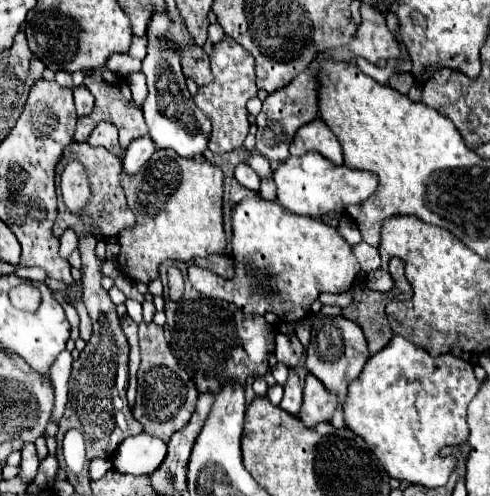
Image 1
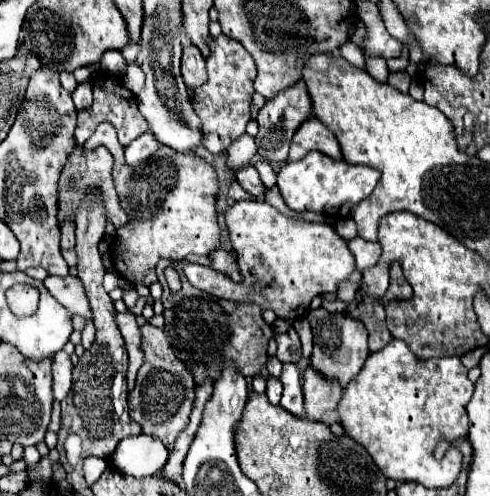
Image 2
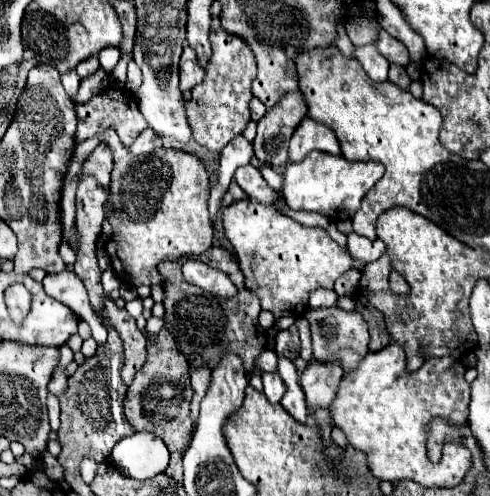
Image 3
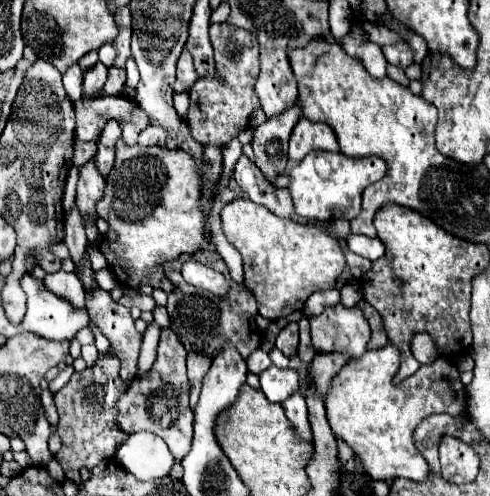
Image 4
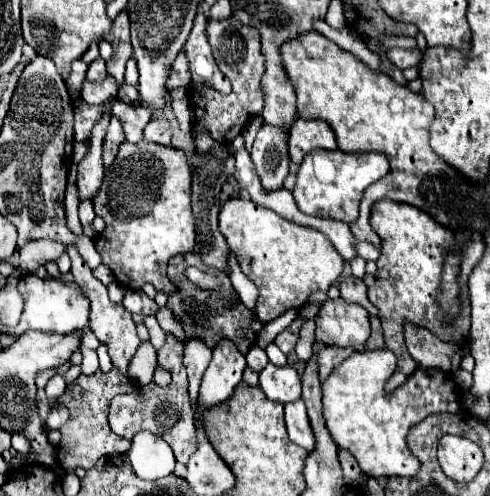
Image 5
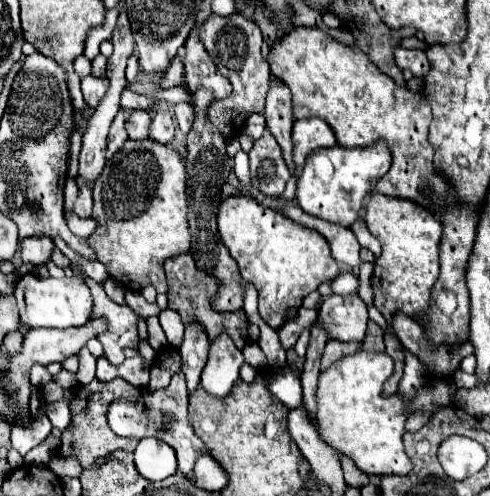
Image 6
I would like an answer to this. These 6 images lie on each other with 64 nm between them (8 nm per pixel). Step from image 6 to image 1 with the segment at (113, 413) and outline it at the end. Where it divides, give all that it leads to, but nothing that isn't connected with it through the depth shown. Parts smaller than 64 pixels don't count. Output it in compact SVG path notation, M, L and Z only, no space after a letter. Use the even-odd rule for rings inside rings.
M154 322L150 324L140 324L138 326L138 338L140 338L140 354L142 354L142 364L138 370L138 394L136 394L136 406L132 410L134 418L144 426L144 432L150 436L158 436L164 442L170 440L174 432L184 428L194 414L198 392L196 386L192 384L192 378L188 372L184 372L170 352L164 330L156 326Z

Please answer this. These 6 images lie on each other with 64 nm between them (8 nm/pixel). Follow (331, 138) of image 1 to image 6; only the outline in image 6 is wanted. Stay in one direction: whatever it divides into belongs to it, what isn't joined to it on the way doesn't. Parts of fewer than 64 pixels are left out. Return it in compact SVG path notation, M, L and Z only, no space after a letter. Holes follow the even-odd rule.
M320 118L296 120L292 128L292 142L294 142L294 164L298 170L304 166L306 156L318 148L332 148L336 146L336 138L332 128Z

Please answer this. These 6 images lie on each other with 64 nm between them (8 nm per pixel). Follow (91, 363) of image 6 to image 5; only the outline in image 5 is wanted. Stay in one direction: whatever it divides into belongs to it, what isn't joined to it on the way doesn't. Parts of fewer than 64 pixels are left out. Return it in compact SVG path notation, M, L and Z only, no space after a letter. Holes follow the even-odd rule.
M82 348L82 372L84 374L92 374L98 370L98 356L96 356L96 350L88 350L88 348Z

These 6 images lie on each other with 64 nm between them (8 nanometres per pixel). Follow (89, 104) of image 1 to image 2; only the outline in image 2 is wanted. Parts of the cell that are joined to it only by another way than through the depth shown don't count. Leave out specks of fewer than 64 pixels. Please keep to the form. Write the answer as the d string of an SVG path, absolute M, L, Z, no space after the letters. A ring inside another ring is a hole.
M90 82L78 84L76 90L72 92L72 98L74 98L76 110L88 110L92 106L92 84Z

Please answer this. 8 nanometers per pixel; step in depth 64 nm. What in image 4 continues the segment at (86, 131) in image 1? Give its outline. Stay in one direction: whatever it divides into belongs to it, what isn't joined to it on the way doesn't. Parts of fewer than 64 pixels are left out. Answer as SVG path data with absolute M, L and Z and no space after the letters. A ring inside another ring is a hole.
M100 96L74 102L76 130L104 130L108 120L118 120L122 140L128 146L136 144L138 134L148 126L148 118L140 106L124 96Z

